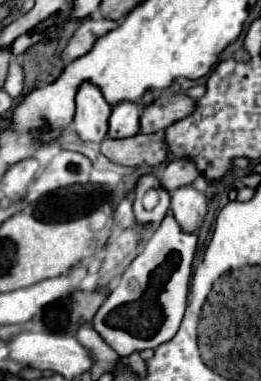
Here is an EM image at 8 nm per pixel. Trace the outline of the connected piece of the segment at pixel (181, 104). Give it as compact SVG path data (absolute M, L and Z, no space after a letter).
M163 91L153 103L143 107L141 111L141 133L155 133L171 123L187 117L195 109L195 101L189 99L185 93L169 95Z

